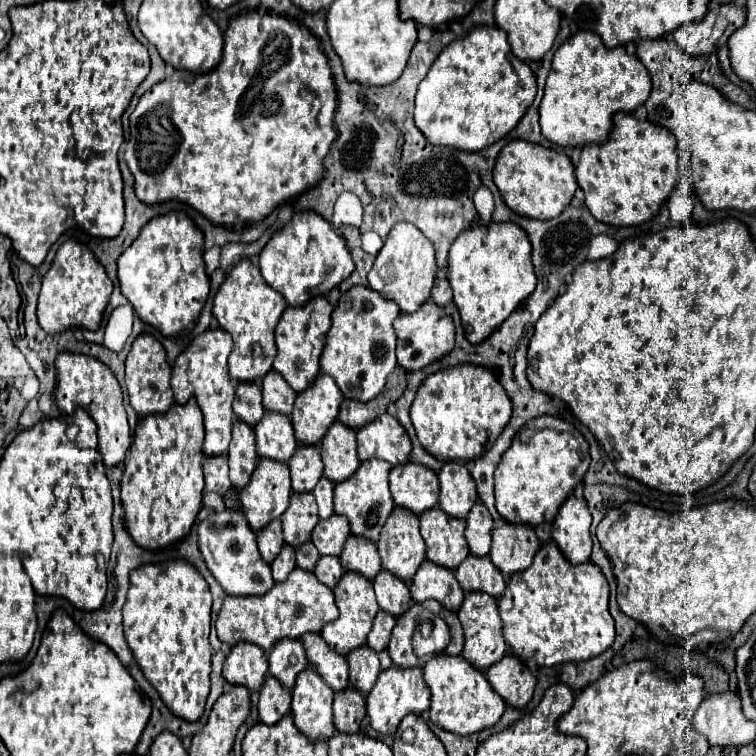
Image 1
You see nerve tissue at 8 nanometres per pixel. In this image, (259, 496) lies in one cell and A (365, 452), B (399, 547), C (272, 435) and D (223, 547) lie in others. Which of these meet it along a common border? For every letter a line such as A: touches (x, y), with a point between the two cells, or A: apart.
A: apart
B: apart
C: touches (273, 459)
D: touches (247, 521)

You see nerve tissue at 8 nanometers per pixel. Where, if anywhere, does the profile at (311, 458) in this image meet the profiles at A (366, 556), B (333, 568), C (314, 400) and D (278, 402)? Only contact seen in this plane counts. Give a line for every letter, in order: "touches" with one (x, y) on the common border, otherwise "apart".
A: apart
B: apart
C: touches (307, 444)
D: apart

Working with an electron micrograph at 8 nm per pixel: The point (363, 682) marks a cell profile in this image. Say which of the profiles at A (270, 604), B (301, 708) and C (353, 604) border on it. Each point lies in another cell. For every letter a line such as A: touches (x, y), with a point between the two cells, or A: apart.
A: apart
B: apart
C: touches (355, 648)

